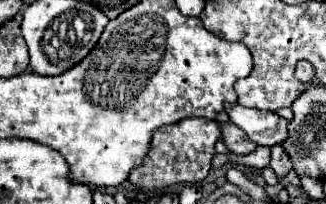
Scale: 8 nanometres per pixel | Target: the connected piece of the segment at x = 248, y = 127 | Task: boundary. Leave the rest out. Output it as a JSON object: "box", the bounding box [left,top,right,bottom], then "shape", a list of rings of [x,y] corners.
{"box":[227,103,287,147],"shape":[[[233,103],[227,105],[227,115],[257,145],[273,147],[277,143],[283,143],[287,137],[287,121],[277,113],[263,113],[259,109],[247,109]]]}

